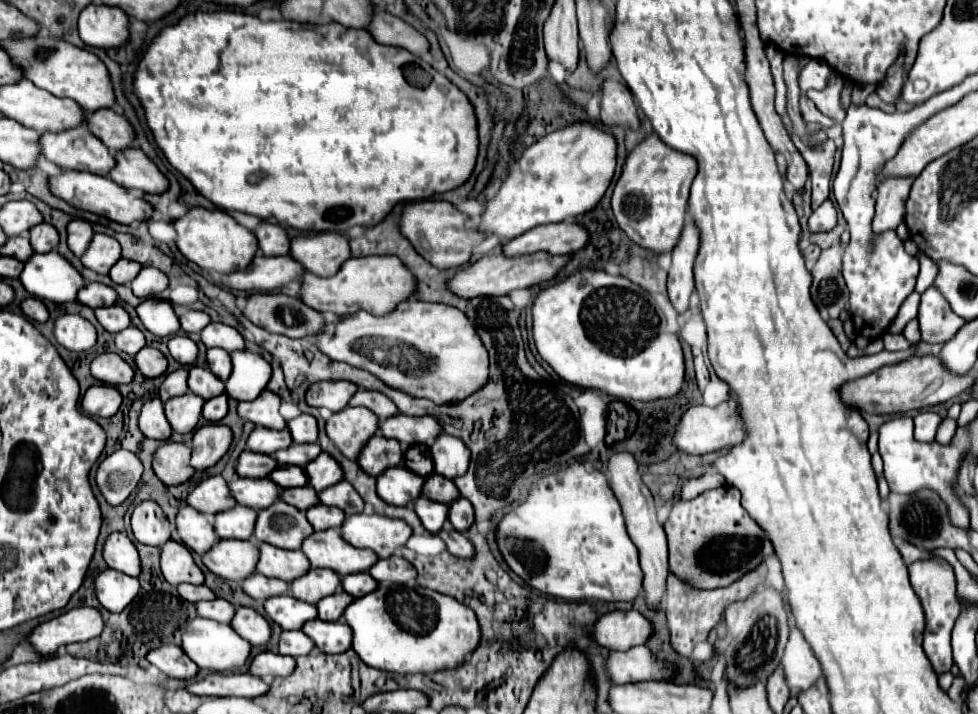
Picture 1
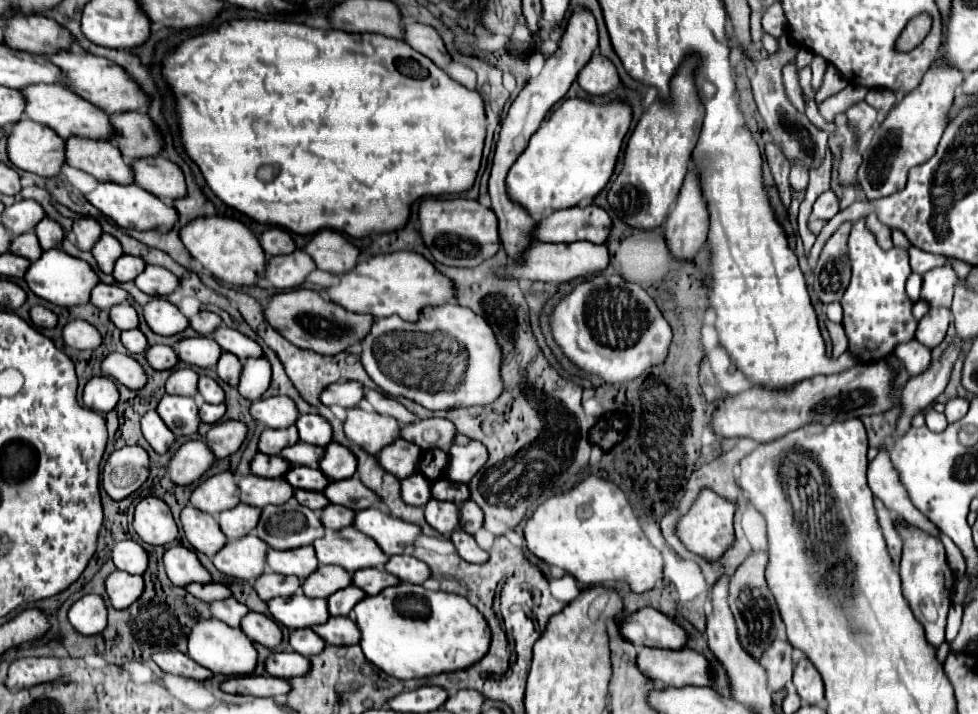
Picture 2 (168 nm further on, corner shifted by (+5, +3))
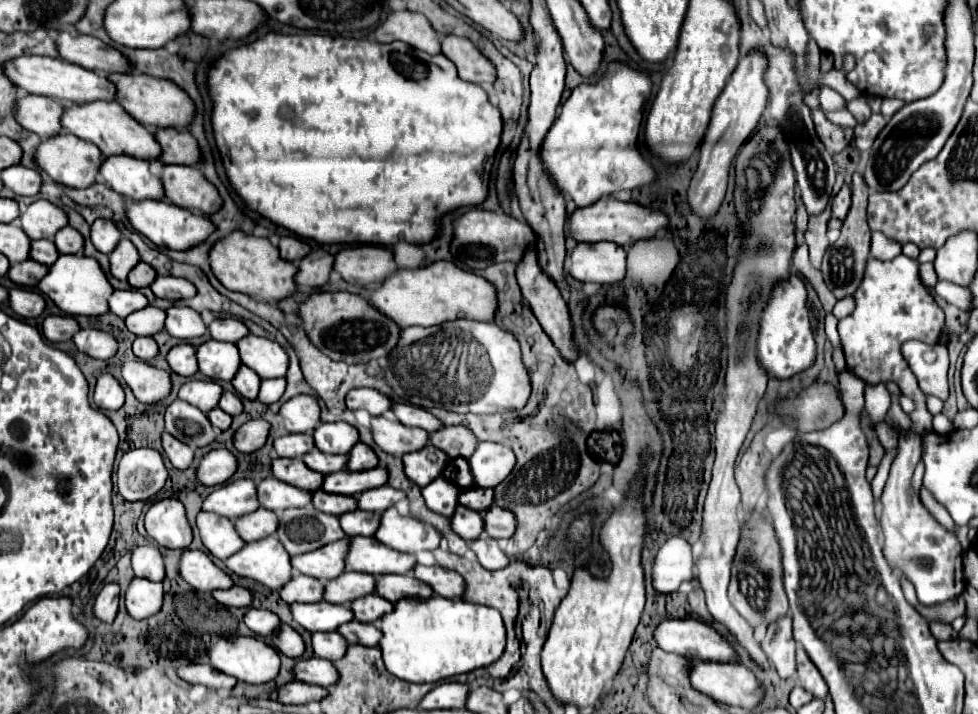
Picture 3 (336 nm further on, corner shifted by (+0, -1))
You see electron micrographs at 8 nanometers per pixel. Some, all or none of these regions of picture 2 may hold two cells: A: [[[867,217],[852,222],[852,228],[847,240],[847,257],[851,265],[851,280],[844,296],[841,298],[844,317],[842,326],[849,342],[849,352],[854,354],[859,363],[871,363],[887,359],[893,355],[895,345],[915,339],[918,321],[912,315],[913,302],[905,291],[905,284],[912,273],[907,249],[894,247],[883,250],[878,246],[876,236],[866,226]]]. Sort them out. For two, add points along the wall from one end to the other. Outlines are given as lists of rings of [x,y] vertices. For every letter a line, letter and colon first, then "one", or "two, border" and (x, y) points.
A: one

